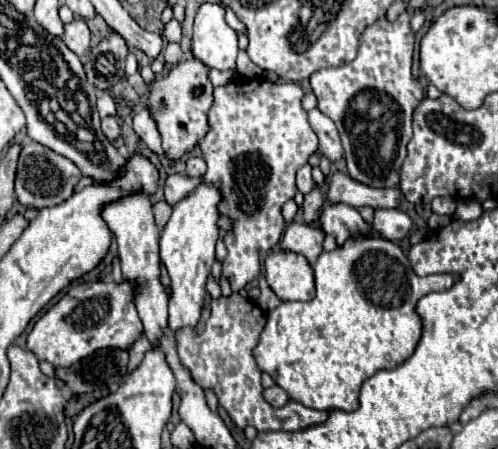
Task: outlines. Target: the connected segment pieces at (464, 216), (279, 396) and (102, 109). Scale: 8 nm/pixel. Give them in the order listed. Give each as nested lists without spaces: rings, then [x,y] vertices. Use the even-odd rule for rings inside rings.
[[[460,199],[458,201],[458,209],[454,213],[456,219],[462,219],[462,221],[472,221],[472,219],[478,219],[482,215],[482,205],[474,199]]]
[[[274,385],[274,387],[270,387],[270,389],[264,391],[264,399],[266,399],[274,409],[280,409],[280,407],[284,407],[284,405],[288,403],[288,393],[286,393],[282,387]]]
[[[104,93],[104,95],[100,95],[100,99],[98,99],[98,113],[100,113],[100,117],[108,117],[108,115],[116,115],[116,101],[108,95],[108,93]]]

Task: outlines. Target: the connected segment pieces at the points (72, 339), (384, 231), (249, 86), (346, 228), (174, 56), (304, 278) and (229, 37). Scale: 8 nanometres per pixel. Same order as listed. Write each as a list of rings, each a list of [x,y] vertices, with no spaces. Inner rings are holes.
[[[104,281],[72,285],[70,291],[36,321],[26,347],[40,357],[40,361],[50,361],[54,367],[70,367],[104,347],[130,349],[142,331],[142,321],[136,315],[132,295],[132,287],[126,281],[120,285]]]
[[[378,209],[374,213],[374,221],[372,221],[372,229],[380,235],[386,237],[388,241],[400,241],[408,235],[412,227],[410,217],[400,211],[400,209]]]
[[[238,77],[228,85],[214,89],[214,103],[208,111],[208,133],[198,143],[208,171],[204,177],[182,177],[170,175],[164,185],[166,203],[176,205],[186,195],[190,195],[198,185],[206,183],[222,193],[218,211],[232,219],[232,229],[226,231],[224,243],[228,255],[222,261],[222,273],[232,285],[232,291],[240,291],[260,273],[260,253],[270,251],[282,237],[286,223],[282,217],[282,205],[296,195],[296,171],[308,163],[308,157],[318,149],[316,133],[308,123],[308,113],[302,107],[304,91],[298,83],[270,83],[266,79],[246,79]]]
[[[334,203],[334,205],[324,207],[320,211],[318,223],[328,235],[336,237],[338,245],[342,245],[342,241],[346,241],[346,237],[350,237],[354,229],[366,229],[366,233],[374,233],[368,227],[368,223],[364,223],[360,213],[354,207],[344,205],[344,203]]]
[[[168,43],[166,51],[164,51],[164,59],[168,65],[176,65],[180,59],[182,59],[182,51],[180,51],[180,45],[178,43]]]
[[[274,251],[264,261],[266,281],[282,301],[314,297],[314,271],[306,257],[292,251]]]
[[[202,3],[192,33],[192,53],[214,69],[234,69],[238,55],[238,33],[228,27],[220,3]]]

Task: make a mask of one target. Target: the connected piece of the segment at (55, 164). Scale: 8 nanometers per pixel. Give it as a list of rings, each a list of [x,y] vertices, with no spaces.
[[[32,141],[32,143],[26,143],[20,153],[18,171],[16,171],[16,195],[18,195],[18,201],[30,209],[54,207],[58,203],[64,203],[74,193],[74,187],[80,179],[82,179],[82,173],[70,159]]]

